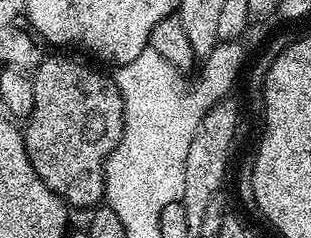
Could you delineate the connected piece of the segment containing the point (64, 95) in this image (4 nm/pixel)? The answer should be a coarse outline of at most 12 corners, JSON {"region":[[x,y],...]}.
{"region":[[46,56],[25,150],[51,191],[105,201],[125,130],[116,80]]}

